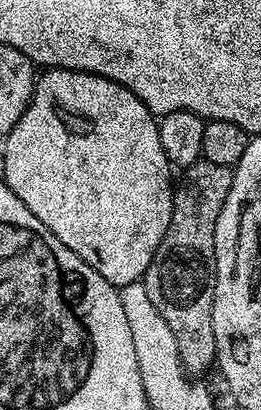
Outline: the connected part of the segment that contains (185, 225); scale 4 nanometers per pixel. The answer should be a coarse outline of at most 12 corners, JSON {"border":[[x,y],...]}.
{"border":[[233,168],[176,180],[145,271],[184,374],[214,366],[215,221]]}

